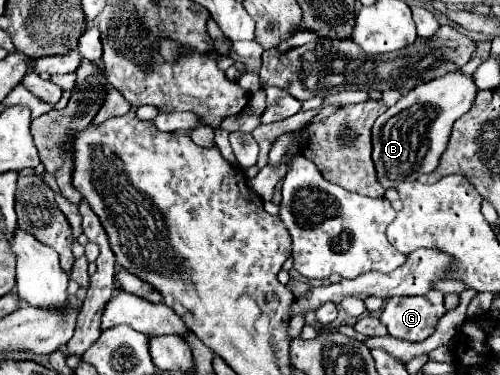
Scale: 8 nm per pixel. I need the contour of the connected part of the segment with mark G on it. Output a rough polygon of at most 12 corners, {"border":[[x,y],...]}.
{"border":[[444,295],[388,299],[380,321],[392,337],[422,341],[444,313]]}

